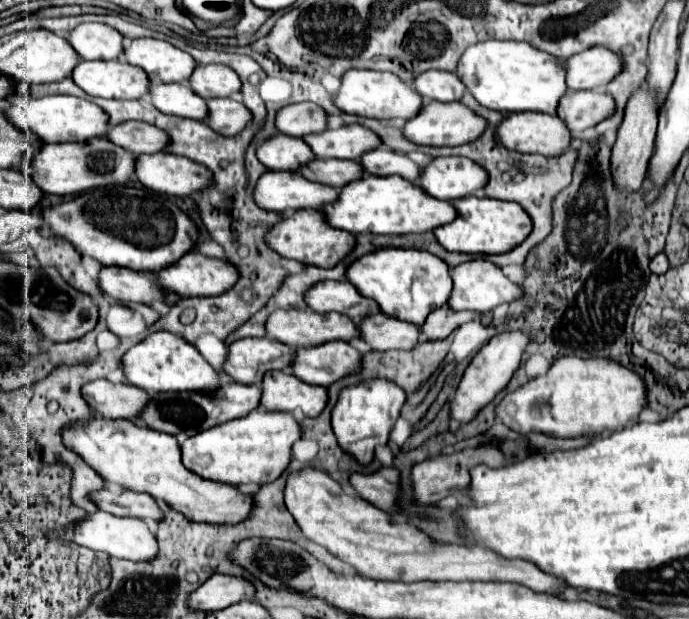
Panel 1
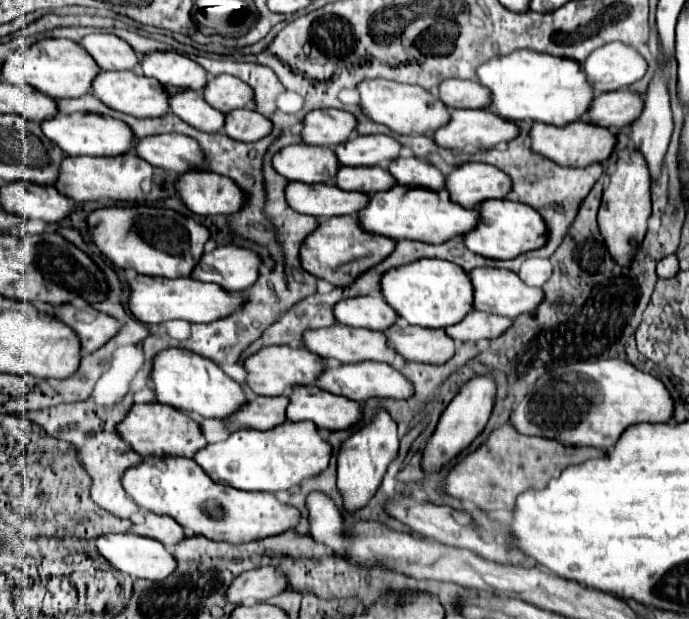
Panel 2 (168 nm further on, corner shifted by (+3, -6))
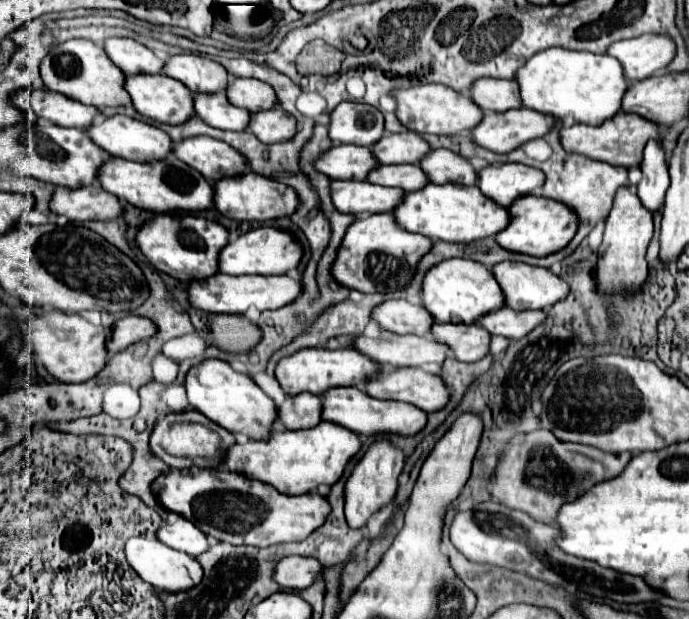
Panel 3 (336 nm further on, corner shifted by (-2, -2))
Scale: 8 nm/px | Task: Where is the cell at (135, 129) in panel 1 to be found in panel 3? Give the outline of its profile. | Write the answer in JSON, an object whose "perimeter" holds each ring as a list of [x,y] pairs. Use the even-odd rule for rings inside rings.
{"perimeter":[[[198,135],[198,137],[182,139],[180,143],[172,145],[170,153],[176,159],[182,159],[182,163],[202,173],[204,179],[208,181],[216,181],[218,177],[240,175],[248,171],[244,157],[236,149],[212,137]]]}

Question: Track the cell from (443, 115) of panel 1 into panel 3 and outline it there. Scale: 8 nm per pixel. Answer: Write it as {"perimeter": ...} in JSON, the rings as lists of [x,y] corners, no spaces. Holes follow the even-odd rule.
{"perimeter":[[[526,107],[504,113],[486,111],[482,121],[470,129],[470,139],[494,153],[510,153],[522,143],[546,135],[554,123],[554,117]]]}

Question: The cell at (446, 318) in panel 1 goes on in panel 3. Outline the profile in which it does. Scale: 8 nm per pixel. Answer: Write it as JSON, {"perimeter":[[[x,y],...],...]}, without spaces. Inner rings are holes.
{"perimeter":[[[508,307],[482,315],[476,325],[486,329],[490,335],[502,335],[508,339],[520,339],[528,335],[538,323],[542,323],[546,311],[514,311]]]}

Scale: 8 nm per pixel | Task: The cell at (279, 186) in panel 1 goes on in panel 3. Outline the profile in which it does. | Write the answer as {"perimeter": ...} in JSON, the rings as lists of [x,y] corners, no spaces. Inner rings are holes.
{"perimeter":[[[330,181],[330,199],[340,213],[370,215],[390,213],[400,203],[404,191],[372,185],[366,181]]]}

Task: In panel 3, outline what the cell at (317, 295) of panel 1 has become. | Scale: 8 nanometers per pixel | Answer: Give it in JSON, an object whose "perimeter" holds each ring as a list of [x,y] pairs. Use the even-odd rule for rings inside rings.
{"perimeter":[[[390,299],[372,309],[370,315],[382,329],[390,329],[394,333],[414,333],[426,335],[434,319],[420,305],[412,305],[406,299]]]}

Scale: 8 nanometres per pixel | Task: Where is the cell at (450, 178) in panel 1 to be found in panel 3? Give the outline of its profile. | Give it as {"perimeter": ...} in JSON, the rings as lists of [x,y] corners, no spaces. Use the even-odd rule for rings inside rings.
{"perimeter":[[[504,163],[504,165],[488,165],[478,171],[476,185],[482,195],[506,207],[516,197],[524,197],[536,193],[544,183],[544,173],[534,167],[526,167],[520,163]]]}

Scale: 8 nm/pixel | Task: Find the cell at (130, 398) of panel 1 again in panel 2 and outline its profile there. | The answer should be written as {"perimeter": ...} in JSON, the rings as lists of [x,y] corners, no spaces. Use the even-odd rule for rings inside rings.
{"perimeter":[[[151,403],[151,405],[133,405],[131,413],[123,423],[119,423],[119,435],[123,441],[133,445],[141,457],[189,457],[207,445],[201,423],[179,409],[169,405]]]}

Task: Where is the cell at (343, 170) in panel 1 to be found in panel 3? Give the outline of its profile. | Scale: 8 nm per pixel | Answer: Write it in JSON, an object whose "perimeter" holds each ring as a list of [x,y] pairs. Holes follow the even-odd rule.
{"perimeter":[[[380,165],[368,173],[366,181],[386,187],[398,187],[404,191],[416,191],[428,183],[418,165]]]}

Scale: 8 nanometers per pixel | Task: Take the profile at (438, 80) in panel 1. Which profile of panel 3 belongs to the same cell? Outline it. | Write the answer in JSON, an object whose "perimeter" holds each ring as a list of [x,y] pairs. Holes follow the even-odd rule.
{"perimeter":[[[476,79],[470,85],[468,97],[484,111],[508,111],[522,107],[516,81],[510,79]]]}

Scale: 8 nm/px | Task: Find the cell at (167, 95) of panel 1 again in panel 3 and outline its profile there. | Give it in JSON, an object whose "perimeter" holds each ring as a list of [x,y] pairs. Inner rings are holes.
{"perimeter":[[[194,93],[196,115],[216,129],[244,131],[250,121],[250,111],[228,103],[226,93]]]}

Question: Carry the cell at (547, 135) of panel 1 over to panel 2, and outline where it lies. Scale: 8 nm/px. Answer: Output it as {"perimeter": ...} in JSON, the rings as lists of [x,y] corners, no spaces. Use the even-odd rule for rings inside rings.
{"perimeter":[[[575,121],[569,123],[567,127],[555,127],[555,125],[545,125],[545,123],[533,123],[533,129],[529,133],[531,137],[531,147],[533,151],[553,159],[555,163],[563,167],[587,167],[591,163],[601,163],[611,157],[617,137],[605,127],[585,123],[585,121]]]}

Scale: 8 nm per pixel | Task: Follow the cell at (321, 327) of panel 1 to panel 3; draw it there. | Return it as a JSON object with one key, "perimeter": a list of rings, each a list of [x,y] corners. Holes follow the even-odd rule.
{"perimeter":[[[380,331],[380,337],[376,339],[358,335],[354,337],[352,347],[374,363],[392,367],[418,367],[424,363],[440,365],[448,353],[448,347],[430,339],[430,335],[398,335],[392,331]]]}

